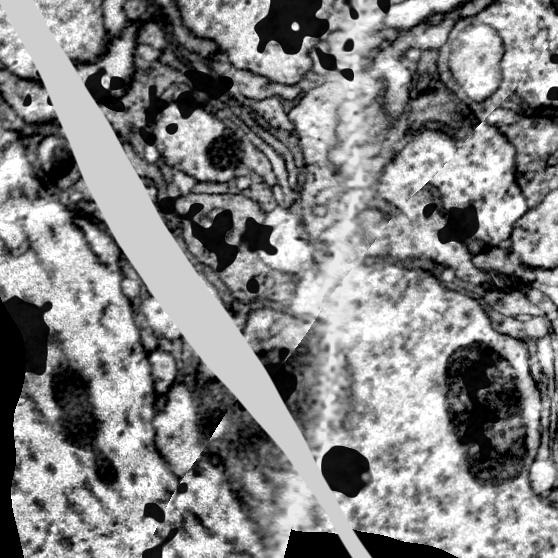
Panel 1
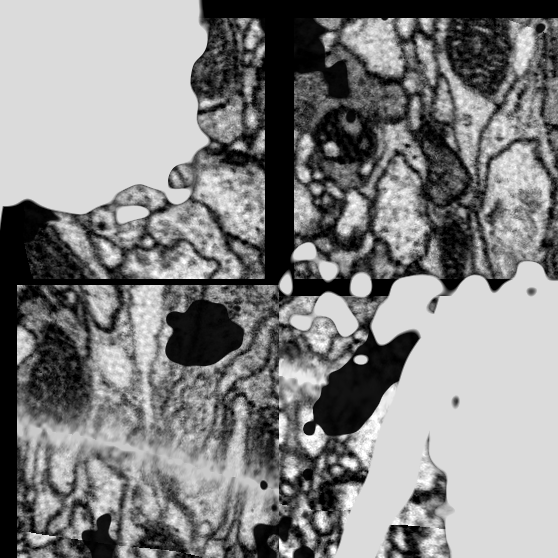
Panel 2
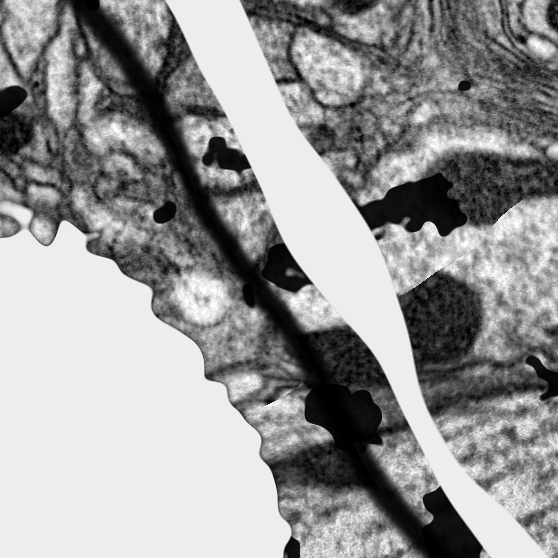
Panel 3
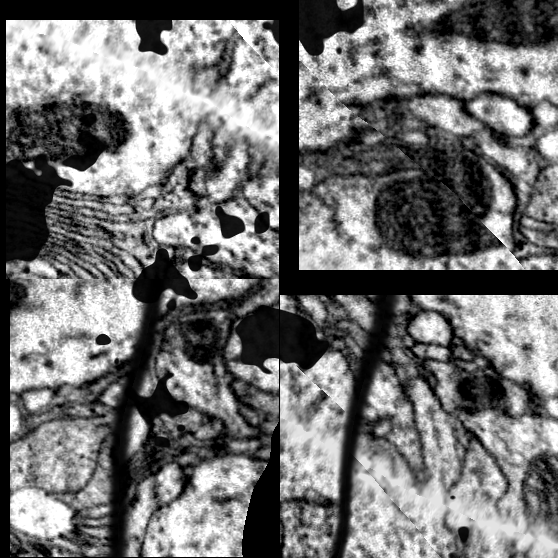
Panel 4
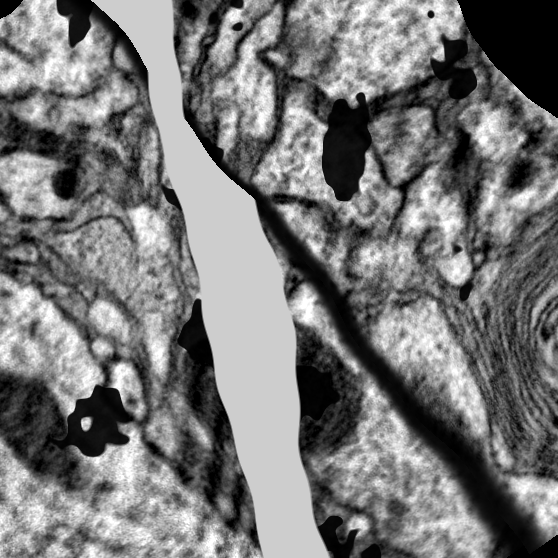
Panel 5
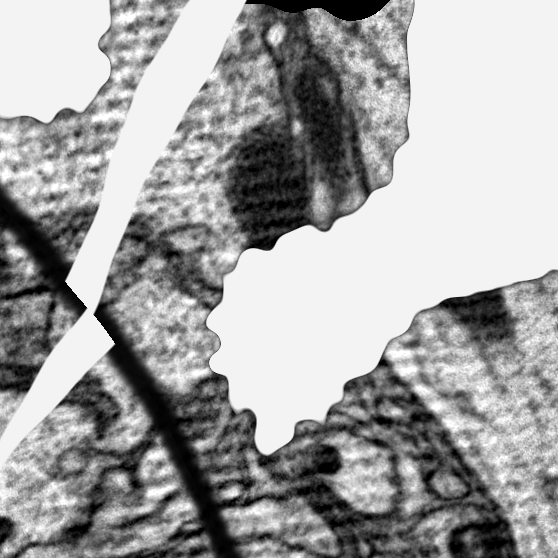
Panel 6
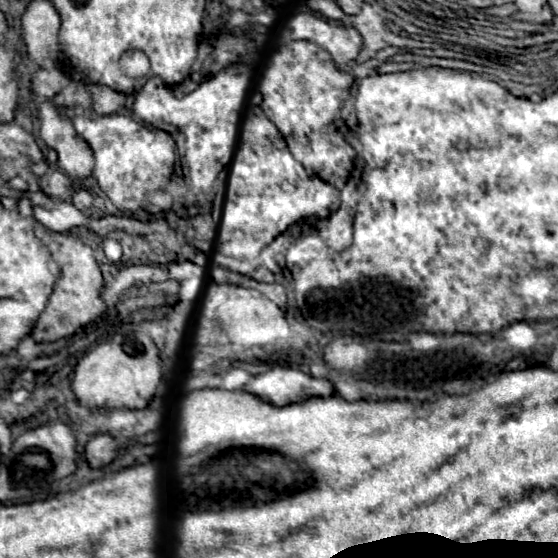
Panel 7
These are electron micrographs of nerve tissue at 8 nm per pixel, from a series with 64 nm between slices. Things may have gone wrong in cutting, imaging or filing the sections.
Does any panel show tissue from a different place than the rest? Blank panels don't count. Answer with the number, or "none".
2

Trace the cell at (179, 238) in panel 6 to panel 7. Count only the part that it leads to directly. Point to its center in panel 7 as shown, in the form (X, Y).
(337, 231)

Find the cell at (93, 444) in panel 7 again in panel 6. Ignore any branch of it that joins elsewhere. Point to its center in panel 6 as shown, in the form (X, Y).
(445, 481)

